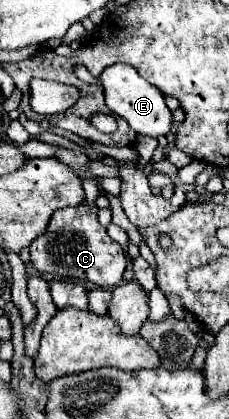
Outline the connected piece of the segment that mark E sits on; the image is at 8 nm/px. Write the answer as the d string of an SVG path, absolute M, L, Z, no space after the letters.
M116 63L116 65L106 67L100 75L100 81L104 87L106 105L108 105L110 113L124 117L126 123L138 135L148 135L152 139L158 139L158 137L166 137L172 131L174 117L164 101L164 95L154 85L150 85L146 79L142 79L130 65Z

